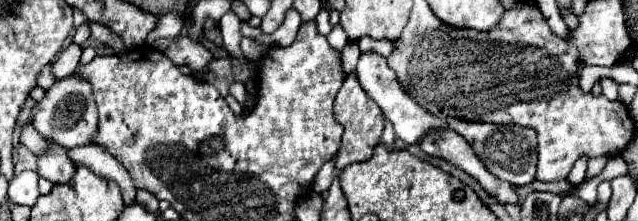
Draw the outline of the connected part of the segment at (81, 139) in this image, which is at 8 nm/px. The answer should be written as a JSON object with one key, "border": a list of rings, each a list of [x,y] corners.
{"border":[[[72,75],[64,81],[56,81],[32,109],[34,129],[44,139],[52,139],[62,147],[92,143],[92,135],[96,133],[96,119],[96,105],[88,83],[84,83],[84,79],[72,79]]]}

